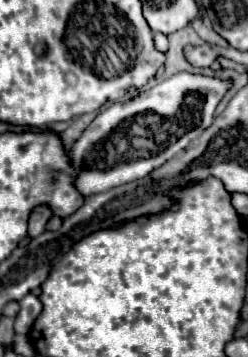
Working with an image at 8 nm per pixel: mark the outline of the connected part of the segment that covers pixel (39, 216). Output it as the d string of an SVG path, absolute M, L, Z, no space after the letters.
M37 206L29 218L29 236L37 238L41 232L45 232L45 224L51 218L51 210L47 206Z

